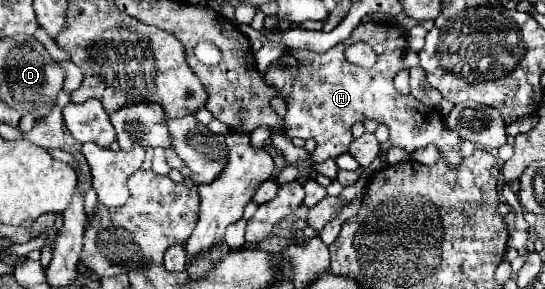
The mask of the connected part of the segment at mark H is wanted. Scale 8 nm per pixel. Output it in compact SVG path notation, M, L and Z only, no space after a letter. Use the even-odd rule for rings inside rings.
M361 23L351 33L349 41L335 45L323 55L313 55L309 51L299 49L287 51L265 73L267 83L273 83L277 89L291 95L285 115L285 135L291 139L315 139L317 149L311 153L311 161L321 163L325 159L335 159L337 155L349 149L349 143L353 139L353 123L375 119L387 125L393 147L399 147L407 153L415 153L419 149L425 149L427 145L435 145L449 167L461 165L461 139L459 135L455 135L455 131L443 127L443 117L439 115L439 111L435 111L435 117L425 115L423 111L419 111L419 101L415 97L405 97L393 87L393 77L403 69L405 51L405 31L395 27L393 23ZM361 39L365 39L365 43L369 43L379 57L379 63L375 63L371 69L361 69L345 61L343 45L351 45ZM289 57L295 59L295 73L289 73Z

